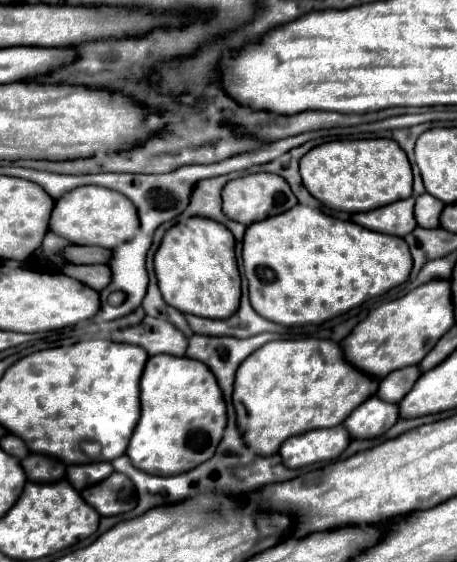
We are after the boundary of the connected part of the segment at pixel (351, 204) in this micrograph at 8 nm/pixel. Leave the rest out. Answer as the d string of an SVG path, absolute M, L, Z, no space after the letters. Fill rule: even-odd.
M337 140L315 146L301 158L305 188L329 208L367 212L411 196L413 174L407 154L395 140Z

